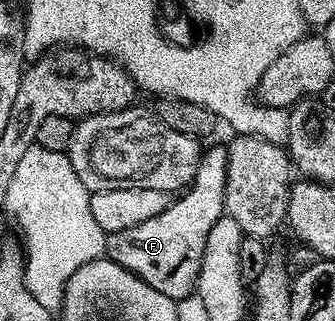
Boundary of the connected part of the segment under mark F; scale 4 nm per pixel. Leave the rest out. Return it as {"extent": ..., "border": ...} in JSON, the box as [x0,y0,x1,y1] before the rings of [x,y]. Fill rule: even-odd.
{"extent":[105,144,226,302],"border":[[[225,144],[207,148],[202,154],[194,180],[185,192],[177,199],[171,200],[170,206],[160,211],[160,215],[147,219],[145,223],[136,223],[136,227],[128,227],[128,231],[109,234],[106,239],[105,256],[120,263],[120,267],[132,271],[140,279],[144,279],[148,287],[156,287],[160,295],[168,295],[176,302],[193,294],[198,284],[200,263],[204,259],[204,243],[208,243],[208,231],[216,227],[226,208],[226,150]]]}

